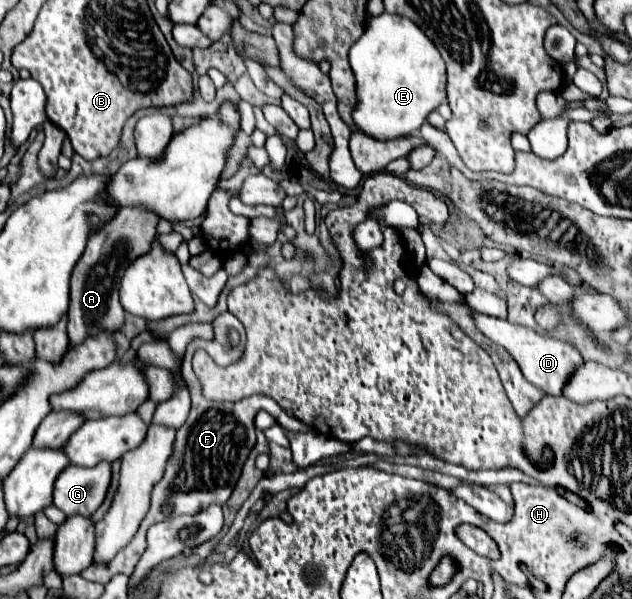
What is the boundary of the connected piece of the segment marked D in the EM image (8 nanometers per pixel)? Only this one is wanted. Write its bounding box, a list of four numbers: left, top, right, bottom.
[472,311,582,395]

